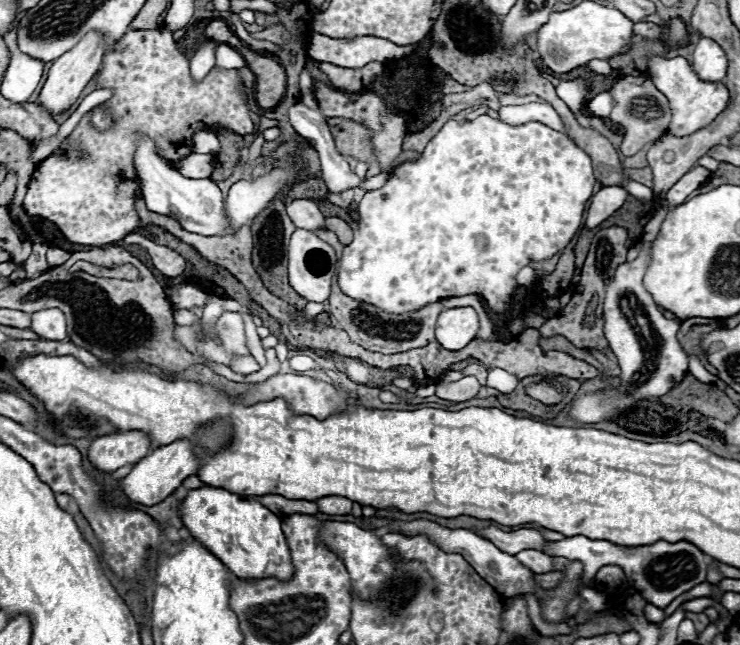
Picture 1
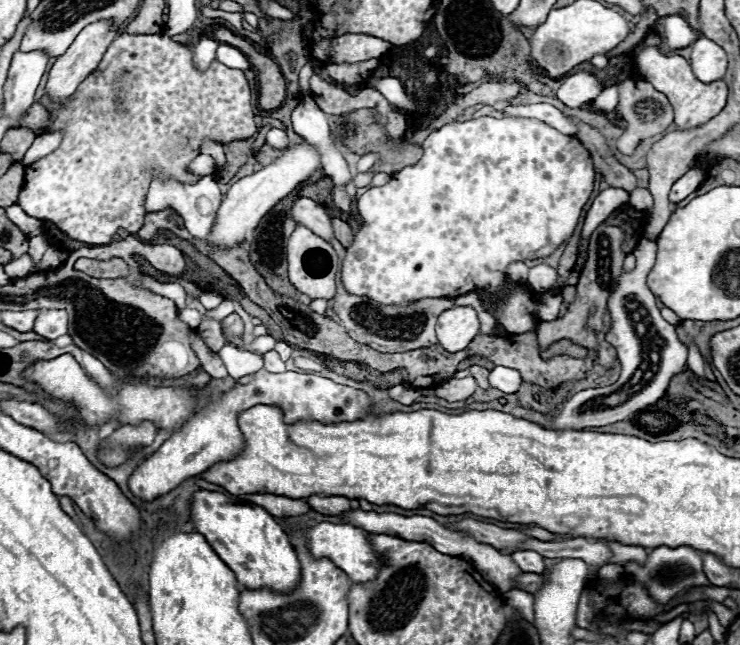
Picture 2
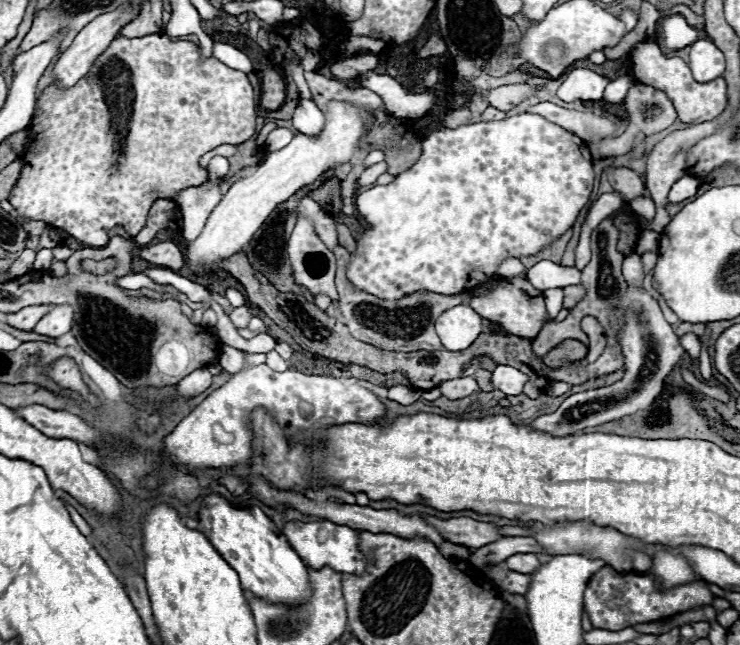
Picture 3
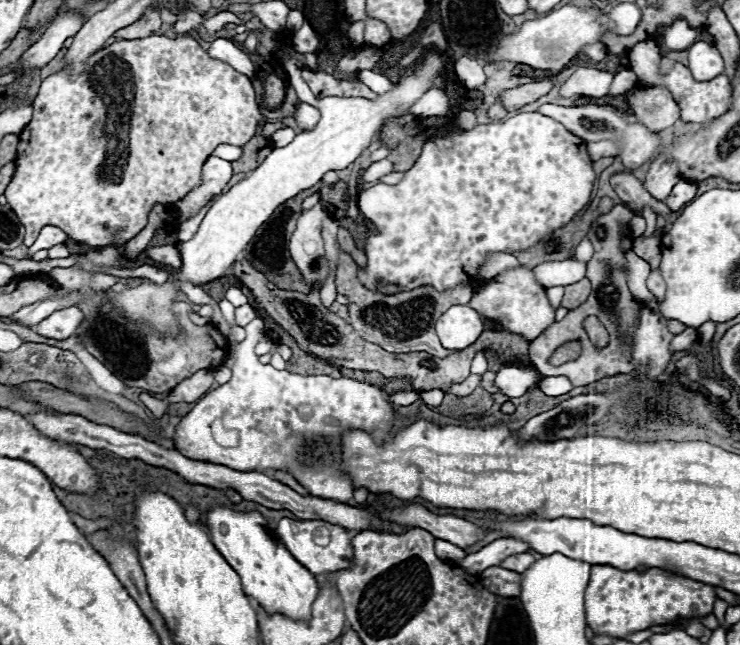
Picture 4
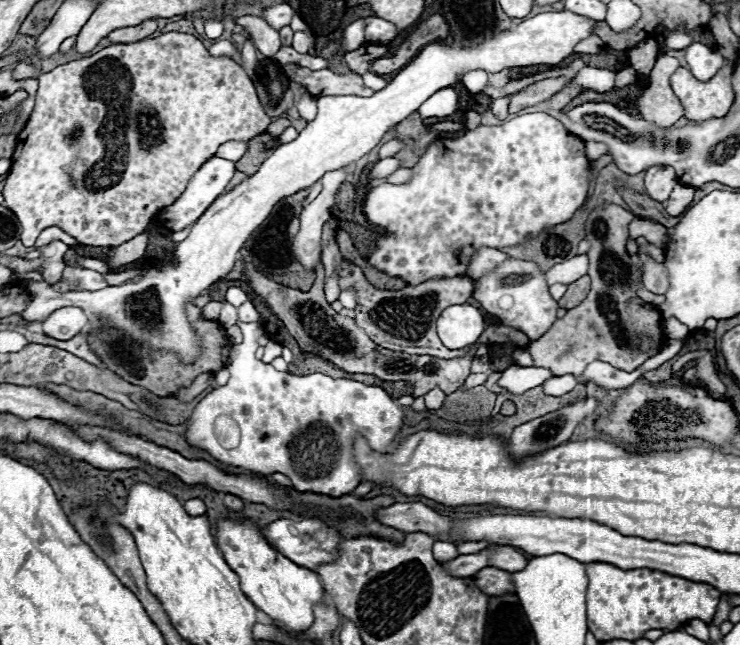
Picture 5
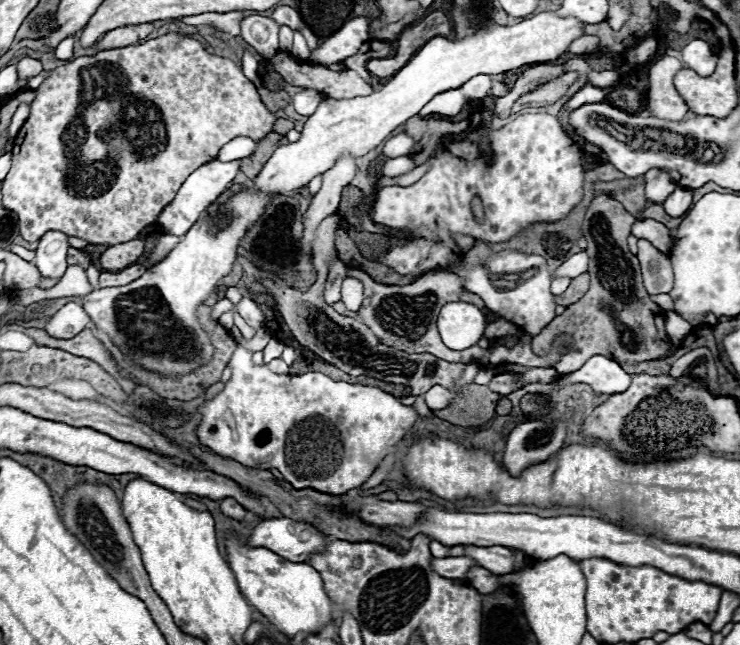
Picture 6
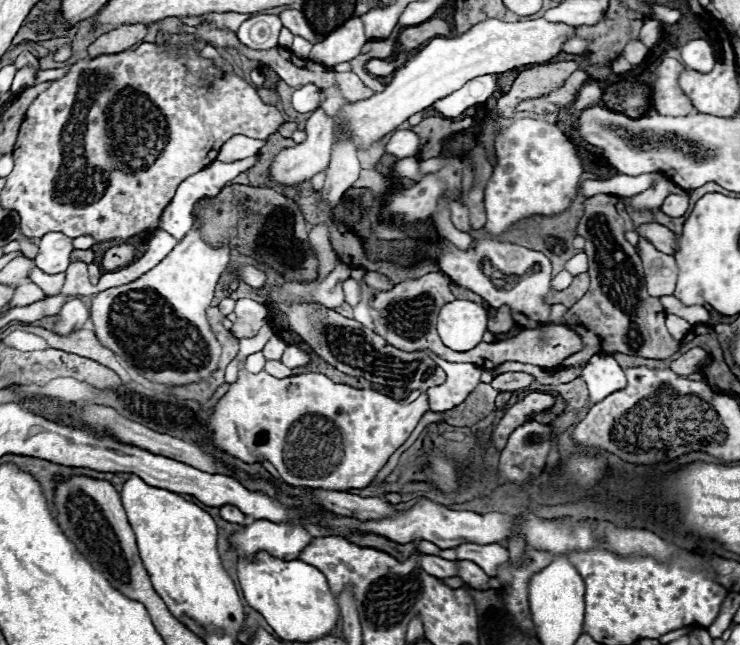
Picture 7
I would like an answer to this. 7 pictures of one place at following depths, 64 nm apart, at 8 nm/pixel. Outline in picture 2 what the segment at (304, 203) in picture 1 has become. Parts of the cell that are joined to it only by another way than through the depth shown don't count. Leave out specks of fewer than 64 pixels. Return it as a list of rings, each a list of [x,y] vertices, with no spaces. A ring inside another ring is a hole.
[[[298,198],[292,206],[292,216],[298,224],[308,226],[314,234],[322,236],[324,240],[330,242],[330,238],[334,238],[334,230],[332,230],[332,218],[326,214],[326,208],[316,204],[310,198]]]

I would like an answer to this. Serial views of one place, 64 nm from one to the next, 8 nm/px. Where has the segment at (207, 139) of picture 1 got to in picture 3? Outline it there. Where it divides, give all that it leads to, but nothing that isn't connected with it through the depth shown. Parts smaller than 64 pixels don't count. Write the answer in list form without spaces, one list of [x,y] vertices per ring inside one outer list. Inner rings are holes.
[[[214,156],[206,168],[210,182],[214,182],[216,186],[220,186],[228,174],[228,160],[222,156]]]

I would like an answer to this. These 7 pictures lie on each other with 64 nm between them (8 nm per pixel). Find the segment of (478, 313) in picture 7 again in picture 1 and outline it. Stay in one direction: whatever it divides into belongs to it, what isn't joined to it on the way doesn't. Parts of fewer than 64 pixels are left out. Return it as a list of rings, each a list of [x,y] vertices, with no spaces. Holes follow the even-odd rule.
[[[450,308],[438,316],[436,322],[436,340],[446,350],[462,350],[468,342],[476,338],[478,332],[478,314],[474,308]]]

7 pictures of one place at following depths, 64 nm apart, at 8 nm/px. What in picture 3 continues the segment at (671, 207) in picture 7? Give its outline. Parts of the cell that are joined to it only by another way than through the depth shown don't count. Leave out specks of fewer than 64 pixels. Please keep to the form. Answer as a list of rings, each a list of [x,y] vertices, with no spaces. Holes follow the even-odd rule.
[[[682,176],[670,190],[670,196],[668,196],[668,202],[670,204],[678,204],[682,200],[688,200],[692,198],[696,192],[698,192],[698,186],[700,186],[700,178],[696,176]]]

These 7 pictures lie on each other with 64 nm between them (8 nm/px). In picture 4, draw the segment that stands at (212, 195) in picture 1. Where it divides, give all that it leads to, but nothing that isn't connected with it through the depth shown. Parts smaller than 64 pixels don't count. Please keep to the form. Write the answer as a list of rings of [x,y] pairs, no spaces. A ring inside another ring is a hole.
[[[210,204],[204,206],[194,218],[186,220],[186,222],[180,226],[180,230],[178,230],[178,240],[180,240],[180,242],[186,242],[186,240],[190,240],[190,238],[196,234],[196,230],[198,230],[198,226],[200,226],[200,222],[202,222],[202,218],[204,218],[204,214],[206,214],[208,208],[210,208]]]

